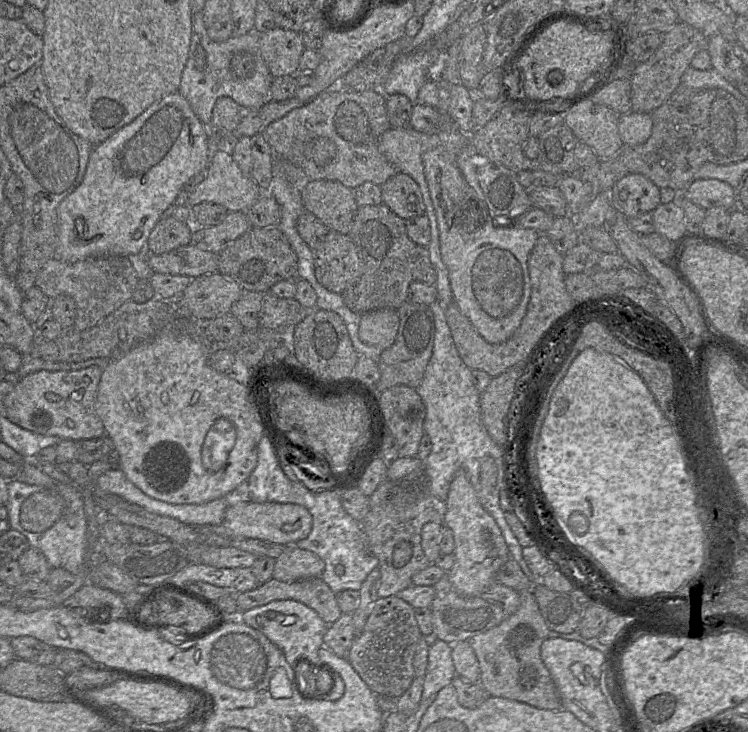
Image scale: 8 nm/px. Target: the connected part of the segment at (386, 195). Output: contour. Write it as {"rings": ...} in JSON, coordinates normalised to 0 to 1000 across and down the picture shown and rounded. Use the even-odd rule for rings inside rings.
{"rings":[[[527,238],[509,254],[509,262],[511,279],[539,301],[568,292],[561,257],[544,238]]]}

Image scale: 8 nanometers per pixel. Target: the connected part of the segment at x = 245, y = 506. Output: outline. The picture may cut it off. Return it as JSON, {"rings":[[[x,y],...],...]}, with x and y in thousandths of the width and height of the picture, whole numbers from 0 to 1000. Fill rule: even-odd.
{"rings":[[[316,683],[302,697],[295,716],[313,731],[321,734],[390,746],[398,738],[404,738],[413,731],[417,721],[417,704],[408,693],[397,689]]]}

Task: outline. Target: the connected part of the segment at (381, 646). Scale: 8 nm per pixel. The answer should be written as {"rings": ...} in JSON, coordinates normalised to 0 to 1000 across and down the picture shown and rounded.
{"rings":[[[528,813],[507,817],[463,899],[504,952],[533,954],[555,926],[552,900],[564,870],[548,825]]]}

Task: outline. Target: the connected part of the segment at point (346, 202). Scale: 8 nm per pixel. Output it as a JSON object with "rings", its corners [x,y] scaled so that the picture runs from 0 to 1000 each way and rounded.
{"rings":[[[413,247],[402,258],[406,287],[426,299],[440,316],[464,321],[480,284],[472,260],[451,247]]]}

